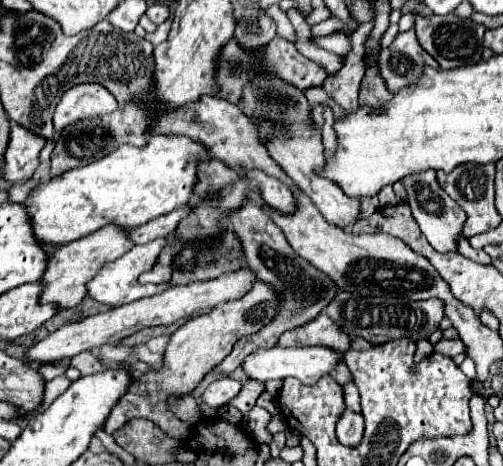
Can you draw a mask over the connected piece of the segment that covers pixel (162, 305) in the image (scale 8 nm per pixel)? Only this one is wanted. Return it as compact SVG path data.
M242 267L236 273L222 275L214 281L202 281L202 283L192 283L192 285L184 285L184 287L172 287L160 295L142 297L134 303L120 305L120 307L114 307L106 313L98 313L98 315L86 317L82 321L60 327L58 331L50 333L46 339L42 339L34 347L30 347L28 359L36 367L40 363L52 363L56 359L70 359L82 351L90 351L90 349L96 349L100 345L116 345L120 339L124 339L124 337L128 337L128 335L132 335L144 327L170 325L182 317L190 317L198 309L212 309L218 303L226 303L226 299L228 301L240 299L240 295L244 295L252 287L254 281L256 281L256 275L248 267Z

